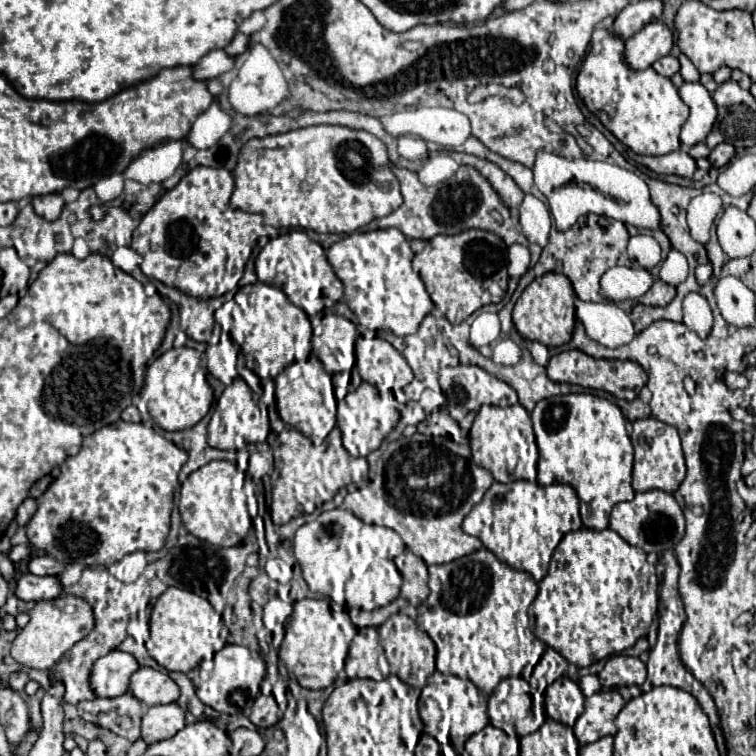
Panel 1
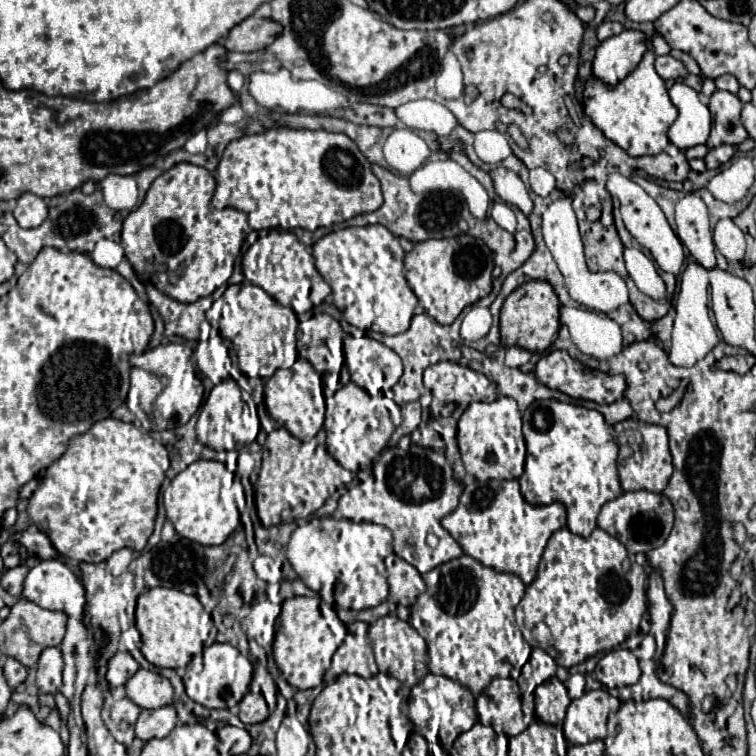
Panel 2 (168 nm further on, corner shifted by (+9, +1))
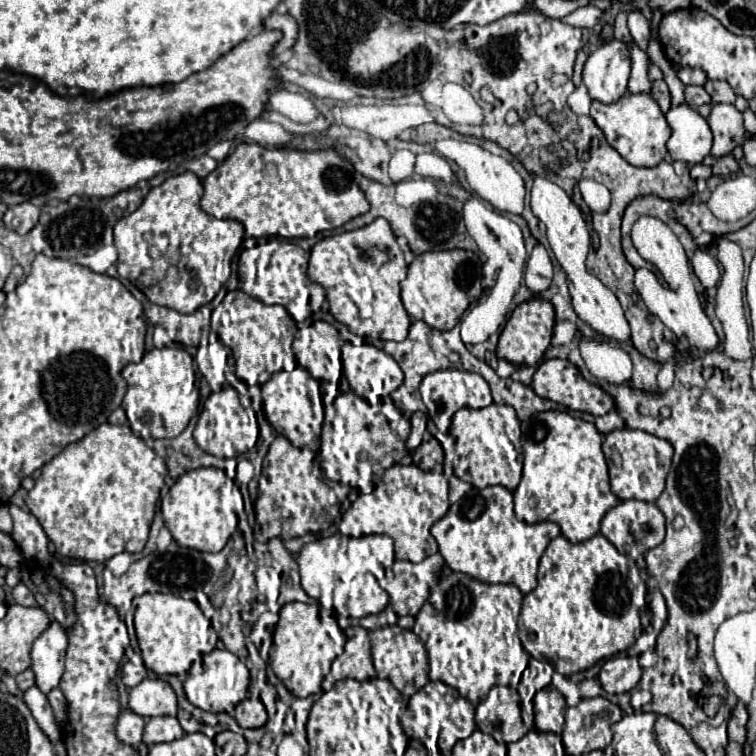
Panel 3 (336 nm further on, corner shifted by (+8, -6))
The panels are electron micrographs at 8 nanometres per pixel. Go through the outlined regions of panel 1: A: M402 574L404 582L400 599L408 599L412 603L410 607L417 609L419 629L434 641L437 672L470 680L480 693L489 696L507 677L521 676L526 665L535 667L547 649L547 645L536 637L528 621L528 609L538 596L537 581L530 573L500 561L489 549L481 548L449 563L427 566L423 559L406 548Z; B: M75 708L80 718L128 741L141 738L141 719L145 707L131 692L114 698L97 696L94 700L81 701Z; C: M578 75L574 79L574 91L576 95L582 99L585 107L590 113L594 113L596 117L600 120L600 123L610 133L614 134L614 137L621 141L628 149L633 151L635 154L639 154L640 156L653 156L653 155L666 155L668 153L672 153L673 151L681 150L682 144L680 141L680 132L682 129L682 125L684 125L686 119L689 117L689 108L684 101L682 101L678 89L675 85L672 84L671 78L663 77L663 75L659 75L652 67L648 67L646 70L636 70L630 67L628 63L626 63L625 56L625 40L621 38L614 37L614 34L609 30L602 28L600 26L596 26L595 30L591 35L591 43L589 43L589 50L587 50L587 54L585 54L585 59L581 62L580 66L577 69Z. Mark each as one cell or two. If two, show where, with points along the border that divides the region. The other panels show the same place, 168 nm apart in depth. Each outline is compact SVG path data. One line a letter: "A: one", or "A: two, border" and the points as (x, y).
A: two, border (428, 566), (427, 586), (429, 592), (417, 608)
B: one
C: one

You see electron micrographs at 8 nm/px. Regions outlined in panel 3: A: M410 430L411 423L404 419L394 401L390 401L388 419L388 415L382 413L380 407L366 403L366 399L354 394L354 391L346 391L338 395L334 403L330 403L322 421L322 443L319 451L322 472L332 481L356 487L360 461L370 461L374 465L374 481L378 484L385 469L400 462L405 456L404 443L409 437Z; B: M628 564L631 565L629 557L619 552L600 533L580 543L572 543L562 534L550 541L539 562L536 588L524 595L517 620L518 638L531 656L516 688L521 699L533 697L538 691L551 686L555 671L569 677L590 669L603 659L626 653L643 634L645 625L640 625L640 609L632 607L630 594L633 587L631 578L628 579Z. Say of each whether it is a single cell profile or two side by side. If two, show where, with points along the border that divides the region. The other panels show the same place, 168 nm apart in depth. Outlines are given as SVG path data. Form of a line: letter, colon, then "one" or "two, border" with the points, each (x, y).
A: one
B: two, border (531, 657), (543, 658), (556, 669)

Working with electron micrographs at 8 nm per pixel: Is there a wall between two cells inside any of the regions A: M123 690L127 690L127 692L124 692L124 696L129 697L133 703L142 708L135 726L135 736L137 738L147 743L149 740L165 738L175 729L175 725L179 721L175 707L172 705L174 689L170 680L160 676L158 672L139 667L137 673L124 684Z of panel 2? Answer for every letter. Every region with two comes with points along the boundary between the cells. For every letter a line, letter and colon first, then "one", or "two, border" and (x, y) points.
A: two, border (171, 705), (162, 705), (154, 709), (142, 709)

